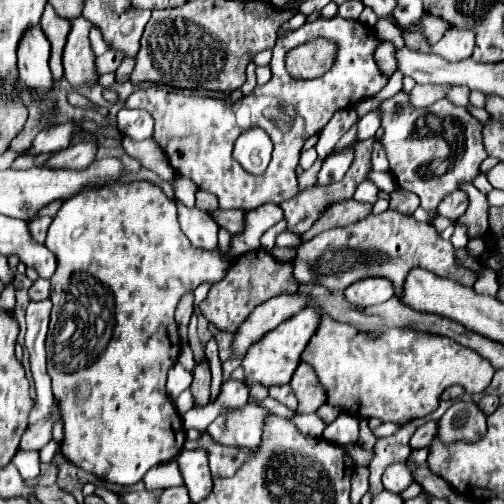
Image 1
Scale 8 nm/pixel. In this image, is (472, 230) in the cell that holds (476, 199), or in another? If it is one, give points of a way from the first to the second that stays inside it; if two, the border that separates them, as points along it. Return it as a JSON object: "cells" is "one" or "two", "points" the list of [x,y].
{"cells":"one","points":[[472,215]]}

